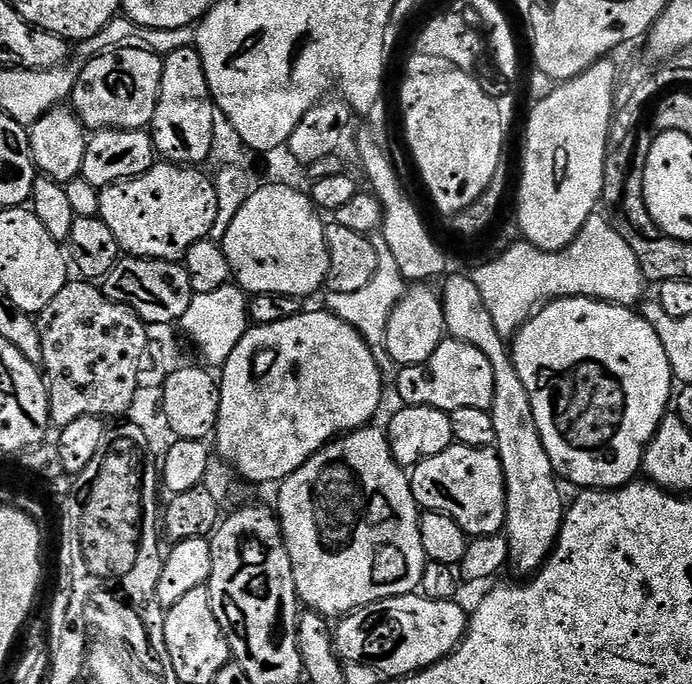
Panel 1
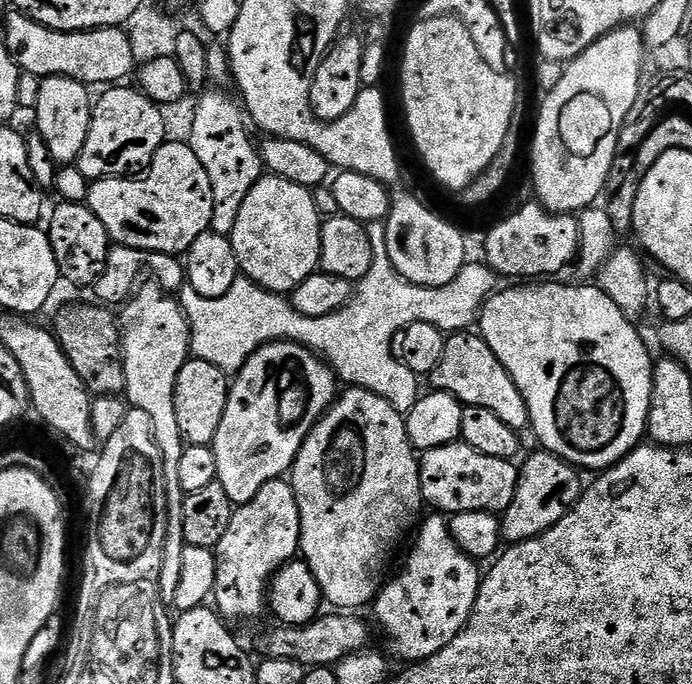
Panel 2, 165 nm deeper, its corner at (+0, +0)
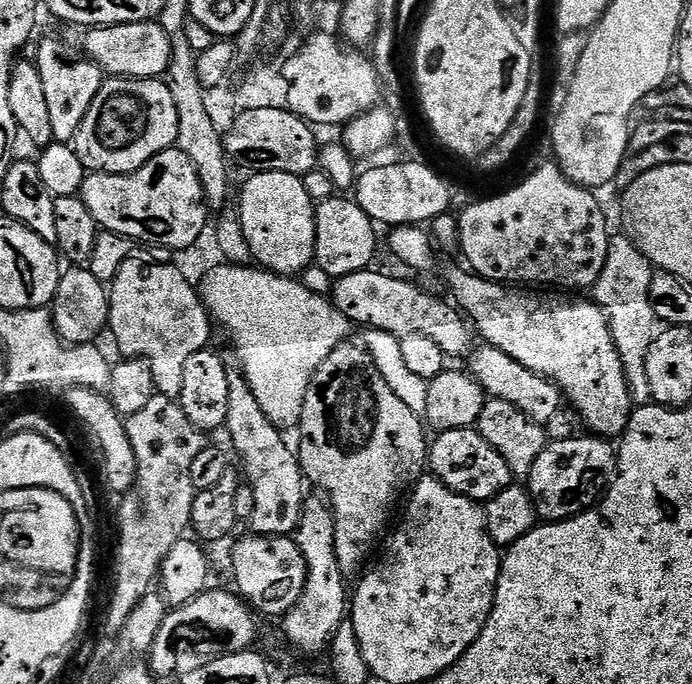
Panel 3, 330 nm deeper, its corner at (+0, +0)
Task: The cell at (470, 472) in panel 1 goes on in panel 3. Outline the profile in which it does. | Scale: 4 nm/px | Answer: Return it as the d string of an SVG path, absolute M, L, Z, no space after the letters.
M475 427L446 430L431 441L428 450L427 467L435 479L440 480L454 494L462 494L477 502L492 500L502 490L514 483L510 466L506 466L502 454L476 432Z

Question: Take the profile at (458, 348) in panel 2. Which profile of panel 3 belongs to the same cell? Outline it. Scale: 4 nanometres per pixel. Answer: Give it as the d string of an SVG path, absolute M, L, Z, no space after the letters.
M481 343L473 347L467 360L466 371L478 382L478 386L482 386L485 397L510 402L510 406L518 406L518 410L522 410L526 418L541 426L548 426L555 418L556 411L559 410L560 404L562 405L562 397L560 389L551 380L534 374L534 370L526 370L526 366L514 362L514 358L510 358L493 344Z

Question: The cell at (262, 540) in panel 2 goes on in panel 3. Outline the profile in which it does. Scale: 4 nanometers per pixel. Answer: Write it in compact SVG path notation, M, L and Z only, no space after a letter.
M229 367L230 410L228 411L227 431L232 431L232 444L244 463L248 475L247 487L254 494L254 514L250 521L251 531L257 536L292 536L304 515L306 481L300 469L300 457L284 441L285 433L273 426L270 418L262 414L254 390L244 380L239 367Z

